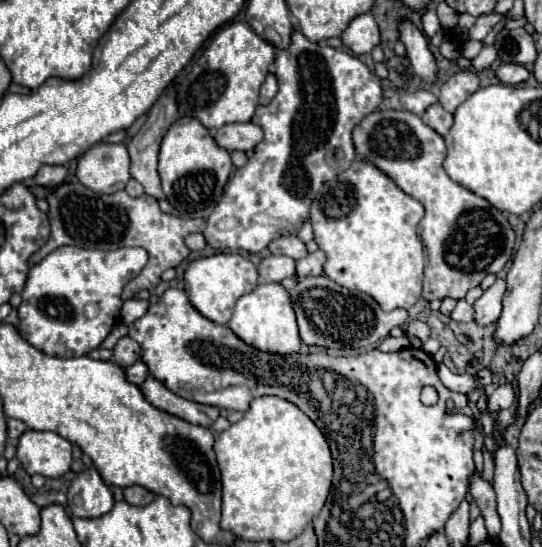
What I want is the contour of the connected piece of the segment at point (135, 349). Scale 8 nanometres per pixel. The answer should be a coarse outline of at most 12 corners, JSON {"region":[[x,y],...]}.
{"region":[[131,337],[119,339],[113,361],[121,367],[141,357],[141,347]]}

